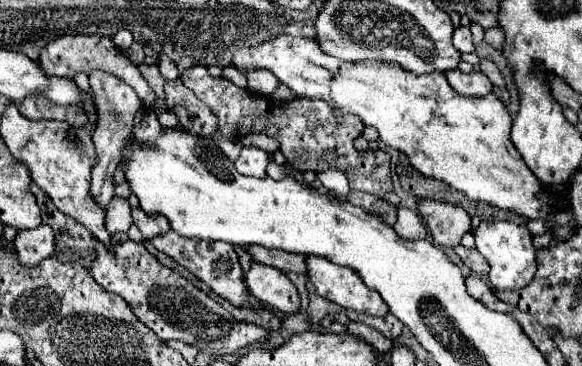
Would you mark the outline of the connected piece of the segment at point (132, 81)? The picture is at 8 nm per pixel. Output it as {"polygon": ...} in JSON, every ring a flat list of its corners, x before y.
{"polygon":[[77,34,77,36,61,36,53,42,47,44,47,48,41,50,39,54,39,66,43,68,43,72,47,76,61,76,61,78,73,78,75,72,85,72,89,74,91,70,95,68,101,68,101,70,107,70,107,72,113,72,115,76,119,76,121,80,125,80,129,86,135,88,135,92,139,94,141,102,147,106,151,106,155,94,151,90,151,86,147,84,147,80,141,76,141,72,137,70,137,66,125,58,113,44,113,40,109,36,87,36,87,34]]}

